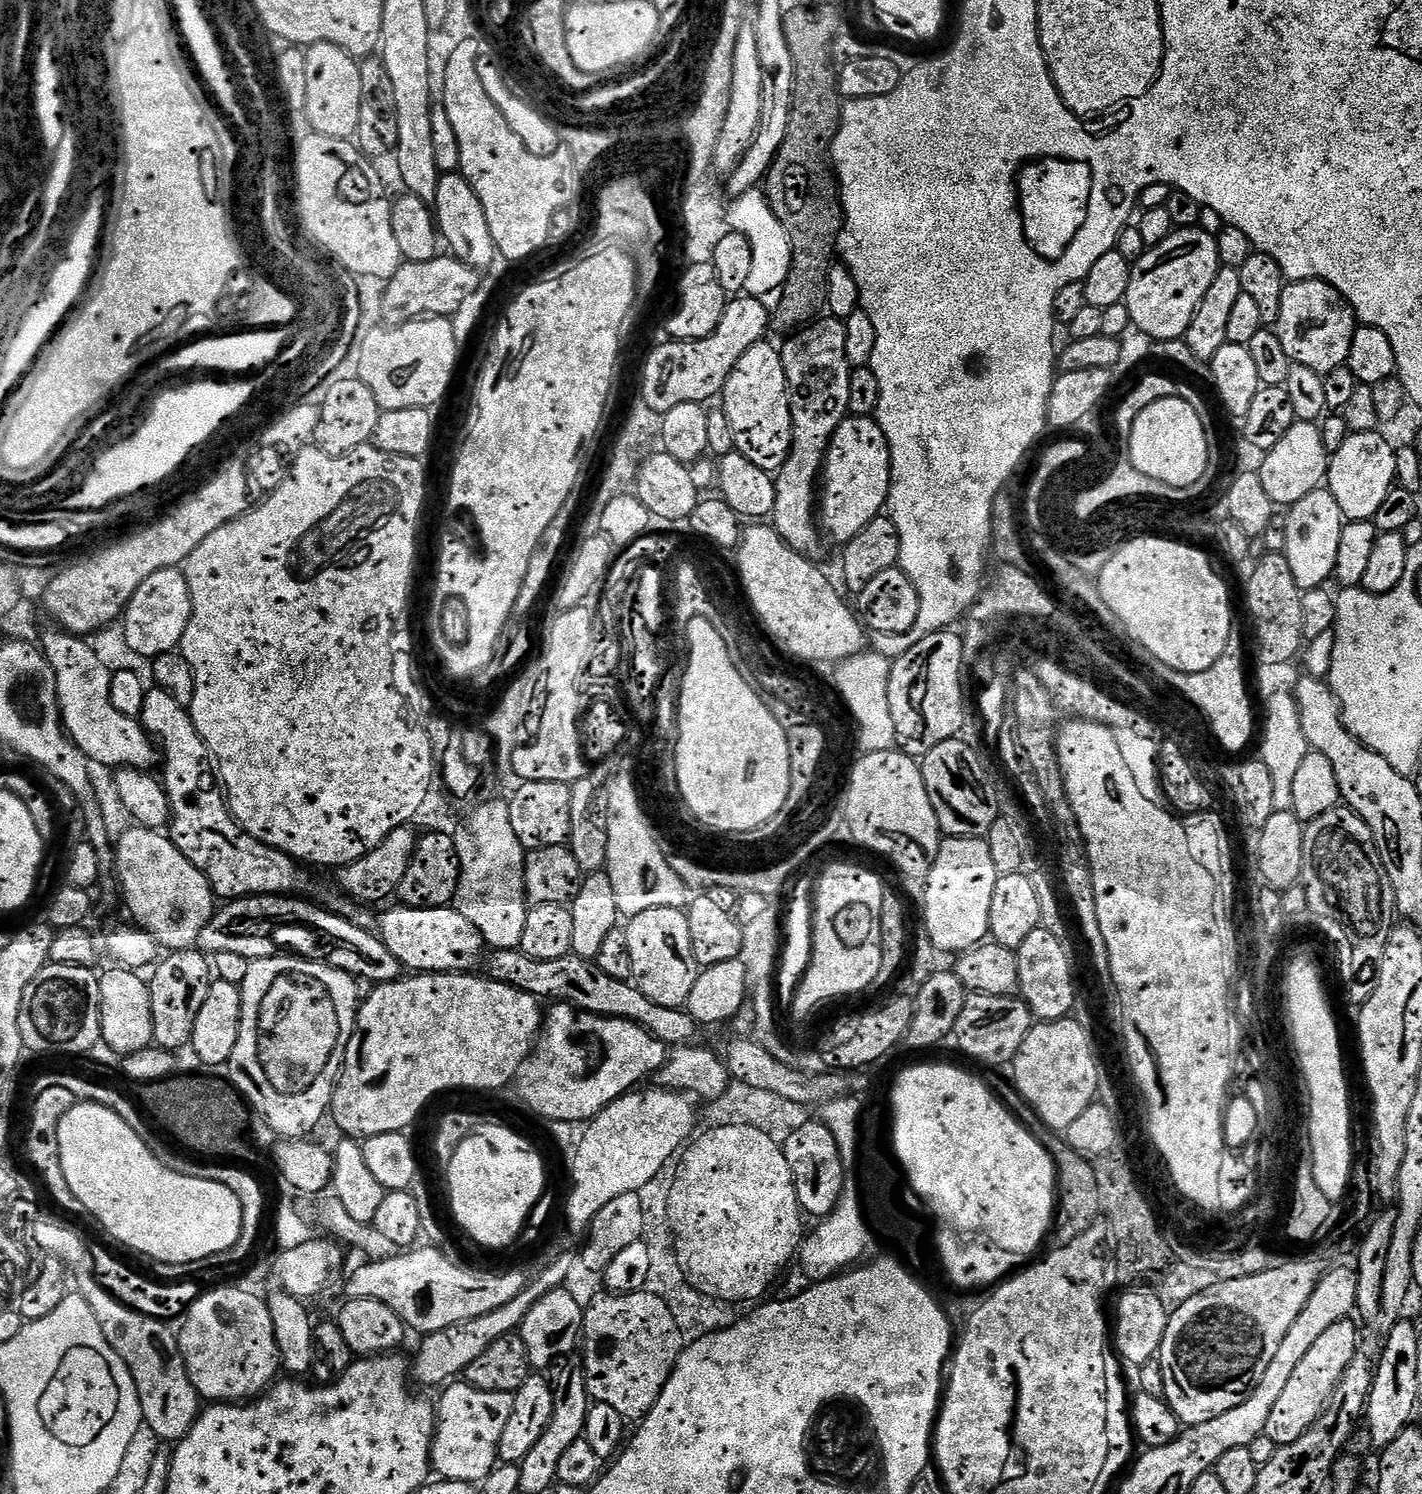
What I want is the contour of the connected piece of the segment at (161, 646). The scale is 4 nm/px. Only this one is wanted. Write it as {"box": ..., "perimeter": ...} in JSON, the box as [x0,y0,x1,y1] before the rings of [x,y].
{"box":[124,568,191,658],"perimeter":[[[180,568],[158,570],[158,574],[150,574],[150,578],[146,578],[146,582],[134,590],[134,598],[130,598],[124,610],[124,640],[136,656],[155,658],[167,652],[175,652],[186,634],[191,613],[190,586],[183,571]]]}

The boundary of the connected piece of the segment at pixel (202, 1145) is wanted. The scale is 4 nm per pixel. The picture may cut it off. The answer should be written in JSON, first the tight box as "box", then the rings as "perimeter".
{"box":[139,1074,252,1162],"perimeter":[[[176,1074],[171,1078],[145,1083],[141,1087],[144,1089],[140,1092],[139,1103],[143,1111],[149,1117],[152,1115],[178,1143],[208,1156],[204,1158],[227,1158],[232,1162],[244,1162],[240,1160],[246,1159],[252,1152],[252,1144],[248,1141],[249,1105],[227,1079],[215,1080],[212,1077],[215,1075],[204,1075],[208,1076]]]}

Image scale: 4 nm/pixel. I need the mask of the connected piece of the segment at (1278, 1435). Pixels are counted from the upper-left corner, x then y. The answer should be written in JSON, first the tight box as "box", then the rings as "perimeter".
{"box":[1264,1318,1361,1446],"perimeter":[[[1352,1318],[1334,1322],[1334,1326],[1330,1326],[1330,1330],[1326,1330],[1326,1334],[1322,1334],[1322,1338],[1310,1346],[1306,1358],[1298,1362],[1298,1370],[1294,1370],[1294,1375],[1285,1392],[1278,1398],[1274,1410],[1270,1410],[1270,1418],[1264,1427],[1264,1435],[1270,1438],[1270,1442],[1277,1446],[1298,1442],[1298,1438],[1302,1438],[1302,1434],[1306,1434],[1306,1430],[1318,1422],[1340,1379],[1346,1374],[1346,1366],[1350,1366],[1354,1354],[1361,1347],[1360,1332],[1355,1323],[1357,1321]]]}

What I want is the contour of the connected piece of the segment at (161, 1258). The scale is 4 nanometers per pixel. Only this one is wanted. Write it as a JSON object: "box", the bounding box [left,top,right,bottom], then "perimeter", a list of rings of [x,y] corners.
{"box":[58,1102,242,1265],"perimeter":[[[77,1102],[70,1111],[62,1118],[62,1122],[58,1126],[58,1150],[62,1158],[62,1174],[66,1174],[66,1183],[70,1186],[70,1190],[74,1190],[74,1198],[78,1198],[78,1202],[82,1202],[85,1213],[90,1217],[93,1216],[114,1239],[120,1244],[125,1244],[128,1248],[133,1248],[136,1252],[141,1252],[144,1256],[156,1260],[160,1264],[195,1264],[199,1265],[200,1260],[208,1260],[219,1257],[221,1252],[225,1252],[230,1246],[234,1246],[238,1242],[238,1238],[242,1234],[242,1206],[238,1202],[238,1198],[234,1198],[231,1190],[226,1190],[226,1186],[222,1186],[213,1180],[203,1180],[199,1174],[192,1176],[183,1176],[180,1172],[175,1172],[172,1168],[167,1168],[154,1153],[148,1149],[148,1144],[144,1141],[145,1137],[139,1132],[130,1130],[130,1126],[126,1126],[126,1122],[122,1122],[122,1118],[118,1114],[114,1114],[114,1110],[110,1110],[101,1104],[91,1102]]]}

